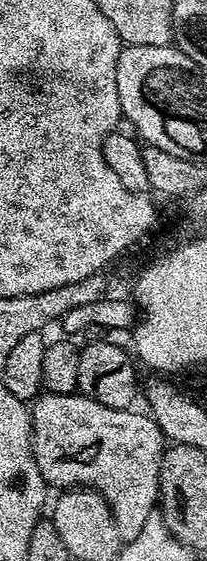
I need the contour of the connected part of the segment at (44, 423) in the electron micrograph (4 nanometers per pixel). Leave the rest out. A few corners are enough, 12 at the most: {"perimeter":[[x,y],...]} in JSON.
{"perimeter":[[32,401],[46,485],[100,492],[122,541],[158,507],[163,437],[144,411]]}

